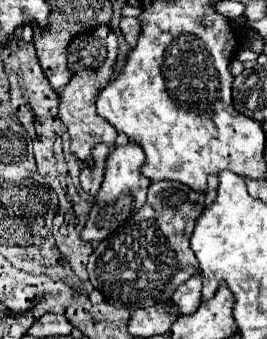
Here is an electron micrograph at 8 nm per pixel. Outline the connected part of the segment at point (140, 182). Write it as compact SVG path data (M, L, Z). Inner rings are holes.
M125 143L115 147L105 161L105 179L101 183L101 189L95 197L93 209L89 213L89 221L85 223L85 229L81 231L83 241L101 241L105 239L105 235L109 235L109 231L113 231L115 227L119 227L125 219L129 219L129 215L133 215L147 199L147 189L151 185L149 179L145 179L145 175L141 175L141 165L145 163L145 153L141 151L141 147L137 143Z

